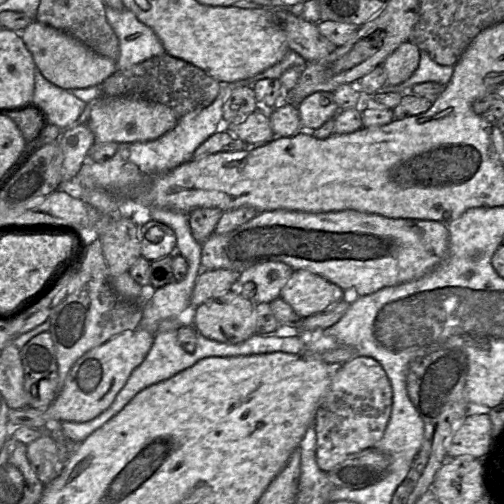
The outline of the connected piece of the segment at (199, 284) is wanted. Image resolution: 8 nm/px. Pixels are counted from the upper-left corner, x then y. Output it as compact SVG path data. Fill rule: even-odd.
M228 269L202 270L197 277L190 303L198 307L207 300L237 287L240 272Z

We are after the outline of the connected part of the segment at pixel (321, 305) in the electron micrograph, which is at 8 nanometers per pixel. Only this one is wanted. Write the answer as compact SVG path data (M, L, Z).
M294 270L280 297L302 318L323 311L345 296L344 290L309 270Z

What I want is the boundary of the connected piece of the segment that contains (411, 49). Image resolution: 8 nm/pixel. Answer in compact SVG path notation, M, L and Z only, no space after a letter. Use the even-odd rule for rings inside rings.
M410 41L402 43L383 62L387 74L387 85L406 81L416 71L420 62L420 49Z

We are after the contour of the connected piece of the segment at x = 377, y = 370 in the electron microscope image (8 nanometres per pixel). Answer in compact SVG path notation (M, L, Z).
M358 356L341 365L316 410L316 461L327 472L348 456L373 447L384 435L393 403L391 383L374 358Z

